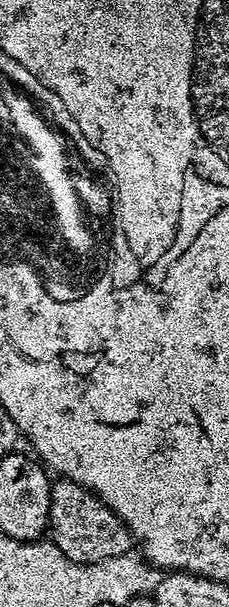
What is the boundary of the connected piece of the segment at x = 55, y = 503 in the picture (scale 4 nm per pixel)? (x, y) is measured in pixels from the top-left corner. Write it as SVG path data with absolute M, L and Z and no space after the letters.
M58 478L49 488L51 506L47 535L60 552L73 562L93 563L107 558L130 554L135 540L125 528L124 521L110 507L101 502L100 497L70 479Z

